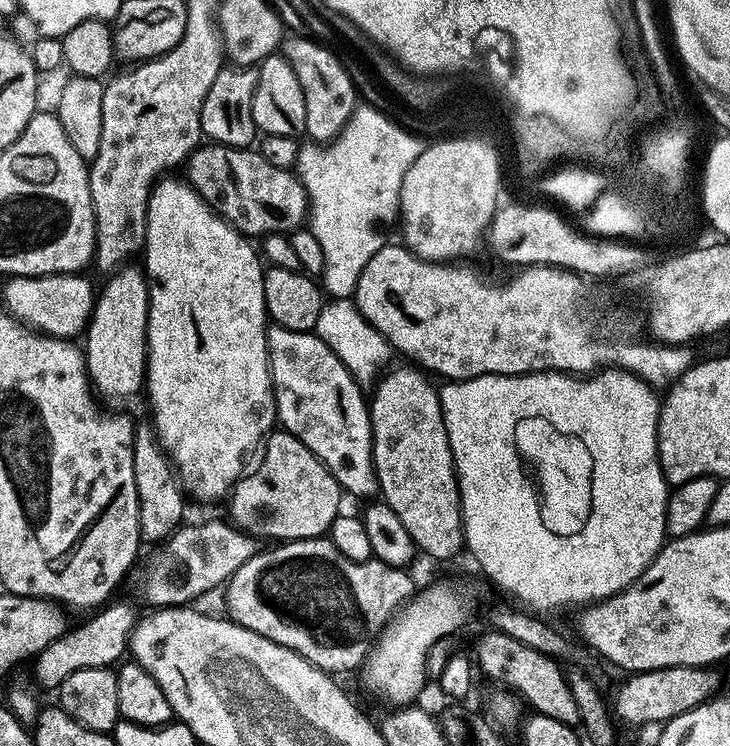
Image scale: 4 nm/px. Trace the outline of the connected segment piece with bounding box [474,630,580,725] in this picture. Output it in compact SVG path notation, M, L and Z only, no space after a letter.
M488 630L488 633L480 640L480 645L476 648L475 663L492 680L505 680L503 682L512 692L519 694L527 707L533 713L545 716L546 718L558 718L558 722L563 724L575 725L580 719L579 708L575 702L575 696L572 693L569 684L569 677L559 668L557 661L544 652L534 650L514 638L510 638L505 632Z

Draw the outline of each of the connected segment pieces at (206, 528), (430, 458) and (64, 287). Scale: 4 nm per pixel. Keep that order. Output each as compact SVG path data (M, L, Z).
M220 520L202 524L185 523L150 558L139 563L140 596L150 608L183 607L231 579L242 565L260 551L259 539L243 529Z
M400 368L388 377L385 375L375 385L376 393L370 396L372 465L376 467L376 479L380 481L379 495L383 503L388 504L390 510L398 514L402 526L410 530L410 538L416 543L417 549L436 560L448 560L465 547L464 515L460 513L460 483L456 480L456 469L452 467L452 451L437 389L428 385L429 377L423 371L415 371L407 372Z
M84 274L54 276L14 276L4 288L4 300L17 320L41 333L57 338L76 338L87 329L94 316L94 288Z

